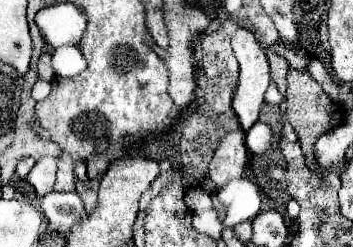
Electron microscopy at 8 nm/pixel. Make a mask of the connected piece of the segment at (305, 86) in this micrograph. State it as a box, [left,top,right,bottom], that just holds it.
[287,70,335,170]

